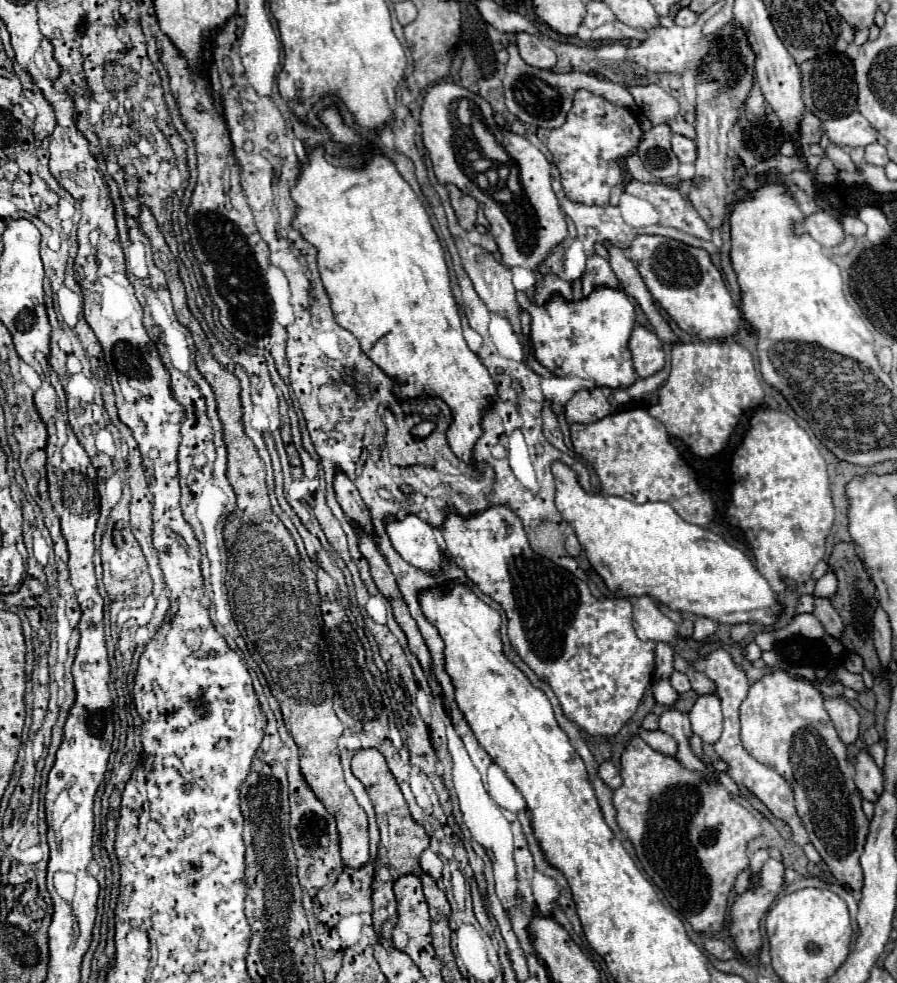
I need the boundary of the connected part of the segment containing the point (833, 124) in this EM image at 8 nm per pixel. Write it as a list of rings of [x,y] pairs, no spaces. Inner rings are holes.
[[[859,112],[823,122],[823,130],[829,136],[829,140],[837,146],[857,148],[857,146],[867,146],[877,138],[875,128]]]

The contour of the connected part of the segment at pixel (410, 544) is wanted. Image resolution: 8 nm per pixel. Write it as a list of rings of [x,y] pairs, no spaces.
[[[407,514],[403,520],[387,516],[385,530],[403,560],[429,574],[439,572],[443,552],[435,540],[431,524],[423,522],[415,514]]]

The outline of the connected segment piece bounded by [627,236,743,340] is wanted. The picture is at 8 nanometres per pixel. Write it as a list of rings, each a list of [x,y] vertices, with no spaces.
[[[637,236],[627,248],[627,256],[639,270],[653,300],[687,334],[697,336],[699,340],[715,340],[733,336],[741,328],[741,312],[735,306],[723,276],[711,264],[711,258],[705,250],[691,248],[661,236]]]

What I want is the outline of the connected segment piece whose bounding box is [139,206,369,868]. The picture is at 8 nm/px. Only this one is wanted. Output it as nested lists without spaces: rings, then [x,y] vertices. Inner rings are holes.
[[[147,206],[139,208],[139,224],[151,242],[155,266],[165,272],[177,320],[191,330],[197,346],[197,370],[205,376],[215,392],[217,414],[223,424],[223,440],[227,446],[227,480],[237,496],[235,510],[229,514],[225,524],[225,548],[229,554],[225,582],[229,592],[229,606],[253,660],[259,664],[261,672],[267,678],[271,694],[281,706],[283,722],[299,748],[303,780],[323,802],[327,812],[333,814],[337,820],[341,858],[347,866],[359,868],[369,860],[367,816],[347,788],[339,762],[337,740],[341,738],[345,724],[333,712],[333,688],[329,684],[329,674],[325,668],[319,668],[317,642],[321,636],[323,618],[319,610],[321,598],[317,594],[315,580],[303,580],[305,576],[299,568],[301,558],[295,540],[271,510],[265,486],[265,466],[253,442],[243,432],[239,380],[231,372],[223,370],[221,364],[213,358],[205,332],[187,308],[185,288],[177,272],[177,262],[171,256],[169,246],[165,244],[163,234],[159,232],[157,222]]]

